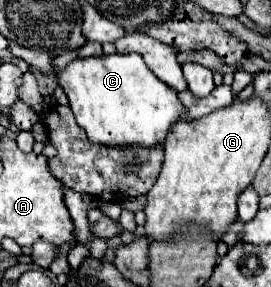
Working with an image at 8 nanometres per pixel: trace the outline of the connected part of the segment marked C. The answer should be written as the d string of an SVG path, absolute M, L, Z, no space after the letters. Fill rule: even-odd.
M139 54L77 58L63 72L57 72L57 82L69 98L77 124L93 144L153 148L163 144L173 124L185 116L177 92L153 74Z

